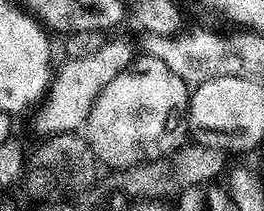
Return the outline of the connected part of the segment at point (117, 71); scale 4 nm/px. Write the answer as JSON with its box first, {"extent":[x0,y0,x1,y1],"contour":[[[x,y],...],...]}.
{"extent":[37,37,136,135],"contour":[[[118,37],[115,41],[103,40],[100,51],[92,51],[92,55],[84,55],[84,59],[63,60],[63,65],[57,66],[53,74],[50,90],[47,91],[44,100],[37,106],[38,129],[42,135],[56,133],[72,133],[81,130],[86,123],[86,117],[90,114],[90,108],[96,103],[100,91],[116,79],[125,69],[130,68],[135,60],[136,52],[125,41]]]}

